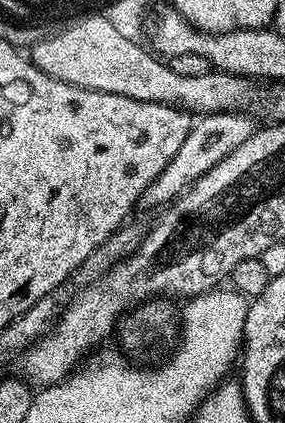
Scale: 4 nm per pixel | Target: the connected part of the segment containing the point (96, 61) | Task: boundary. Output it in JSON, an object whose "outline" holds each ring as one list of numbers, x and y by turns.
{"outline":[[89,17,74,27,61,29,32,47,34,66,64,83,112,95,124,95,137,101,151,101,185,109,191,115,233,113,250,101,251,82,231,73,212,71,208,75,176,75,163,58,143,51,128,39,109,30,106,19]]}

